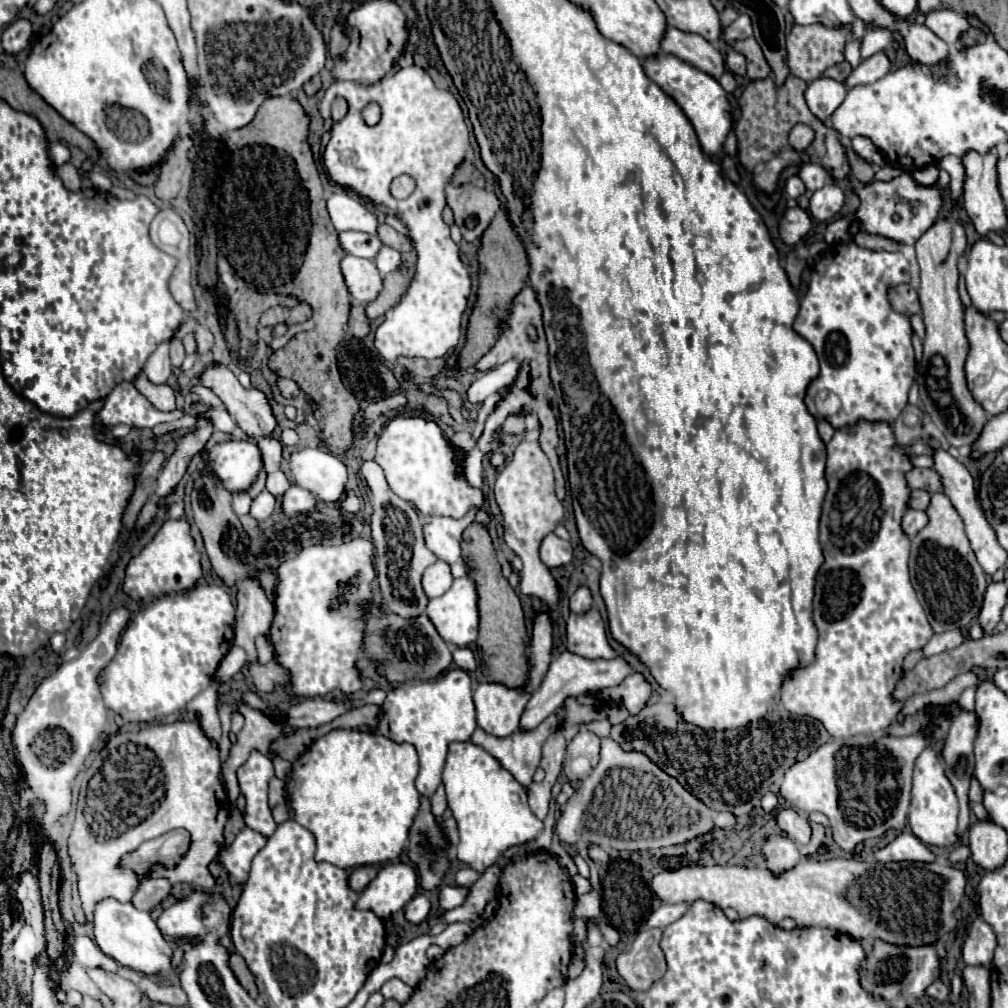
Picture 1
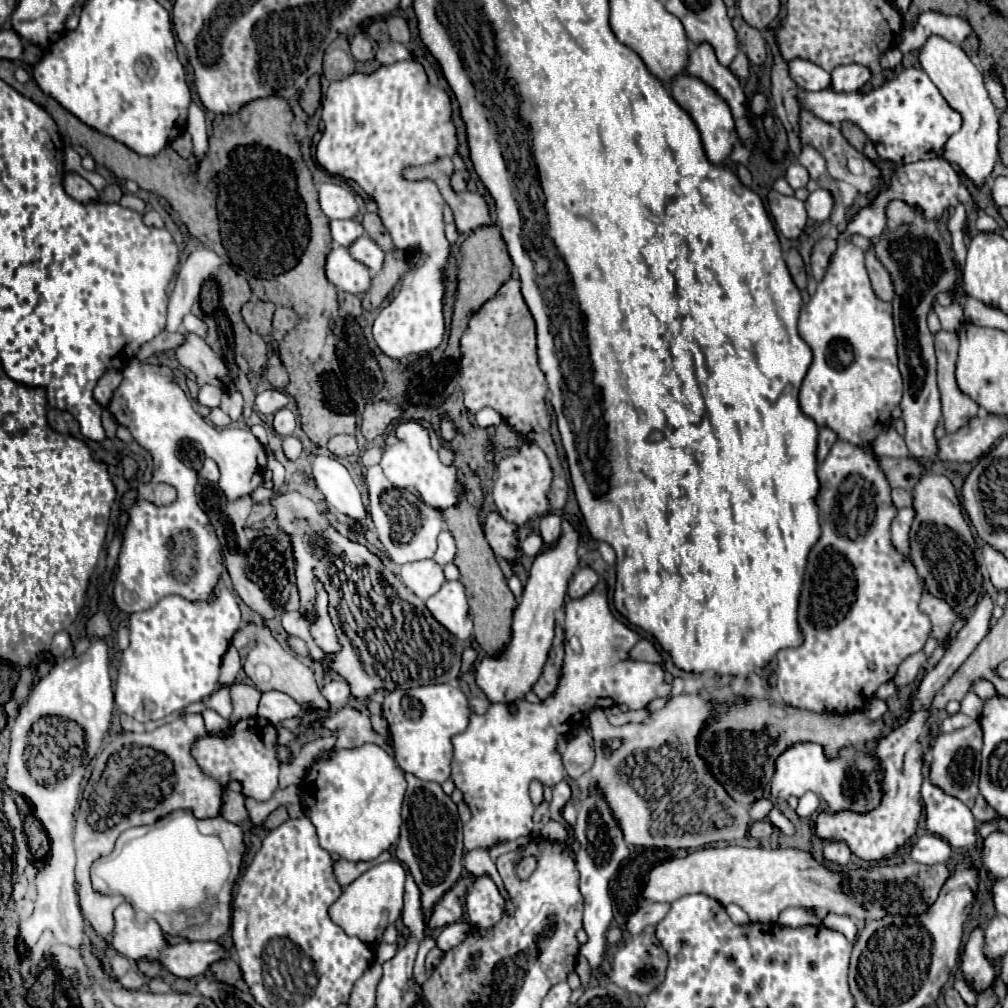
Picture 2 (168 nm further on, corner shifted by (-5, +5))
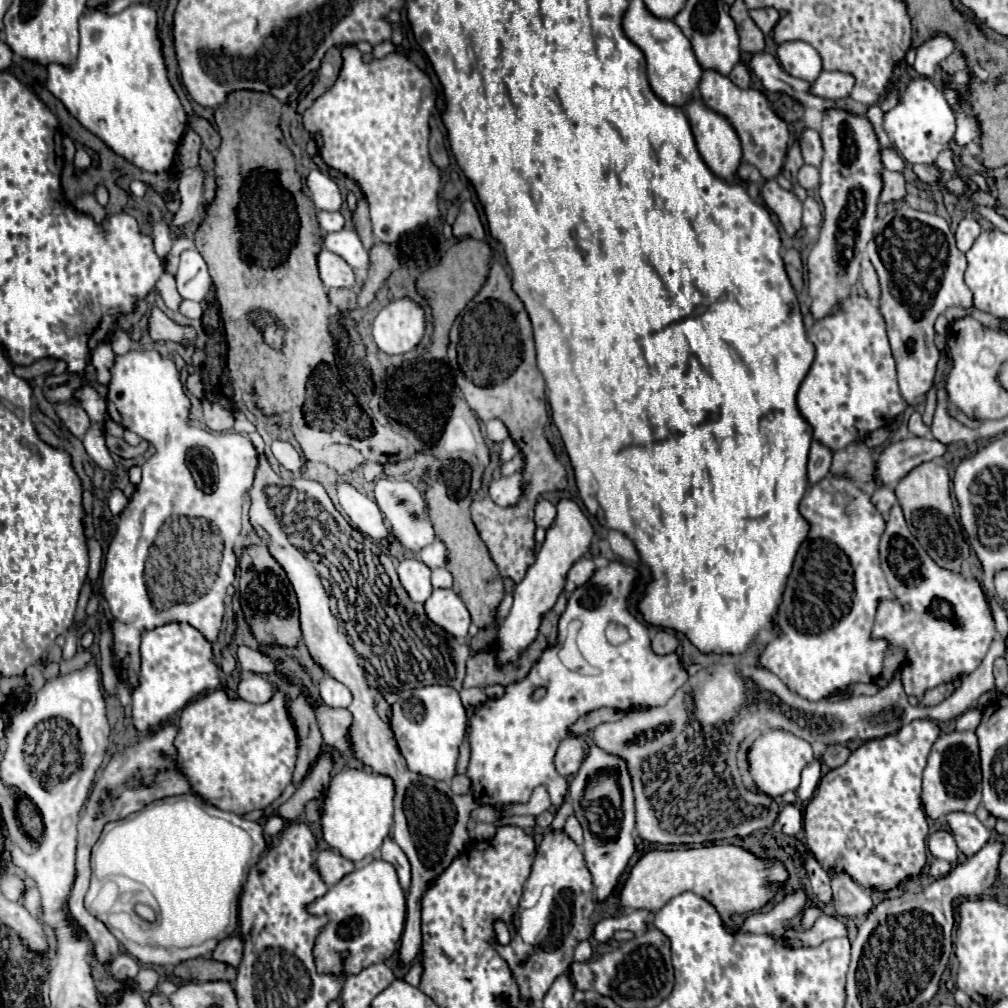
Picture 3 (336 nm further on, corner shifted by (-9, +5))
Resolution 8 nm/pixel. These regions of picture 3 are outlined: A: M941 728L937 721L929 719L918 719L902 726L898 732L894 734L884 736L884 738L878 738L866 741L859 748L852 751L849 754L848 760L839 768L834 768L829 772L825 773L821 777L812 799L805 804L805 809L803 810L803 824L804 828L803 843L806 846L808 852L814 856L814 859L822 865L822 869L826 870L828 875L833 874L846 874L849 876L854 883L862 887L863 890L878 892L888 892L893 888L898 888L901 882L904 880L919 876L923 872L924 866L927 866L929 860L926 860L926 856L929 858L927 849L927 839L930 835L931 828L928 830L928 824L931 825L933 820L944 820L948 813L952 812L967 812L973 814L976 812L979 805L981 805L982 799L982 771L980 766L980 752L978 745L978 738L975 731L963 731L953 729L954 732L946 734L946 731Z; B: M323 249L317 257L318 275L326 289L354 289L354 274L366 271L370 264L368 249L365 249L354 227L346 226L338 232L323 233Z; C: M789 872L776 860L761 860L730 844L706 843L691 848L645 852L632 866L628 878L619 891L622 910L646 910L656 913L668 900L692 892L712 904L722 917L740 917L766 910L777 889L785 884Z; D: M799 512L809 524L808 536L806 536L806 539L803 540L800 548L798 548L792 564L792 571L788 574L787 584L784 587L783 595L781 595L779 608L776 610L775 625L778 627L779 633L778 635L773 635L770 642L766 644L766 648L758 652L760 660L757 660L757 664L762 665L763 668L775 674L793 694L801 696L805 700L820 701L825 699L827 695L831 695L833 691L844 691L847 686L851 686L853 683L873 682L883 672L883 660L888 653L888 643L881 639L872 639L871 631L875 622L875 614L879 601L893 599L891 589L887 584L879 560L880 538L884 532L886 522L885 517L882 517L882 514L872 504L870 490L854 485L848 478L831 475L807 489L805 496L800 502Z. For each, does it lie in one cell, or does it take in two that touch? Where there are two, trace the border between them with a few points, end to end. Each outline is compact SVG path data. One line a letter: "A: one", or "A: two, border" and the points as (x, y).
A: two, border (942, 730), (929, 749), (920, 782), (921, 805), (926, 818), (930, 822)
B: two, border (323, 249), (333, 251), (356, 271)
C: one
D: one

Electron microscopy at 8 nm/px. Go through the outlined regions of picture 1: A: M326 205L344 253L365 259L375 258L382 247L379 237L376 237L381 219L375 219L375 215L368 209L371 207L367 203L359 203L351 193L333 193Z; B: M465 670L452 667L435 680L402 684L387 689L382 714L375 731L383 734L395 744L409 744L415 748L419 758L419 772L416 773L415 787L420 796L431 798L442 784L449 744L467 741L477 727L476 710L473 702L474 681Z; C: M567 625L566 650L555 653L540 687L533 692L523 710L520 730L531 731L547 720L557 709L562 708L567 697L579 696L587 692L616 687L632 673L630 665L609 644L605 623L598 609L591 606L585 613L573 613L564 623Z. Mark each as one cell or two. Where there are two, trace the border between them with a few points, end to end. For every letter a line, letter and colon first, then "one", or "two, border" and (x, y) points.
A: two, border (338, 232), (341, 230), (358, 230), (375, 234)
B: one
C: two, border (565, 650), (591, 659), (599, 657), (607, 659), (617, 656)

